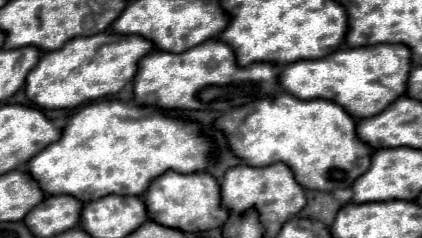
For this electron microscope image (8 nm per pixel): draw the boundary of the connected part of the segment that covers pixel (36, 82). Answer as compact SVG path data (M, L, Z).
M100 32L100 36L70 40L64 48L44 52L26 80L26 96L40 108L76 108L104 96L118 94L124 84L134 80L140 60L154 50L148 38L138 34Z

